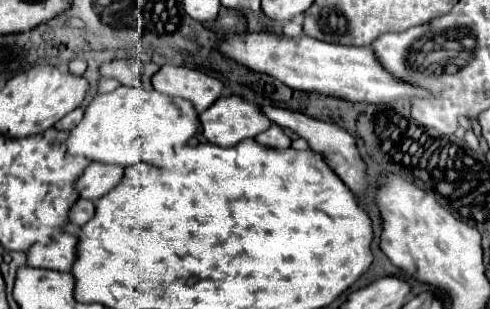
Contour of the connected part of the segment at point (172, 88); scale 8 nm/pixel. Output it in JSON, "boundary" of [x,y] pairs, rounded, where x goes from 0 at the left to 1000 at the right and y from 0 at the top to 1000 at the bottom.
{"boundary":[[[329,214],[312,246],[312,285],[349,317],[373,317],[394,337],[402,362],[414,362],[455,304],[455,272],[406,227],[382,214]]]}

